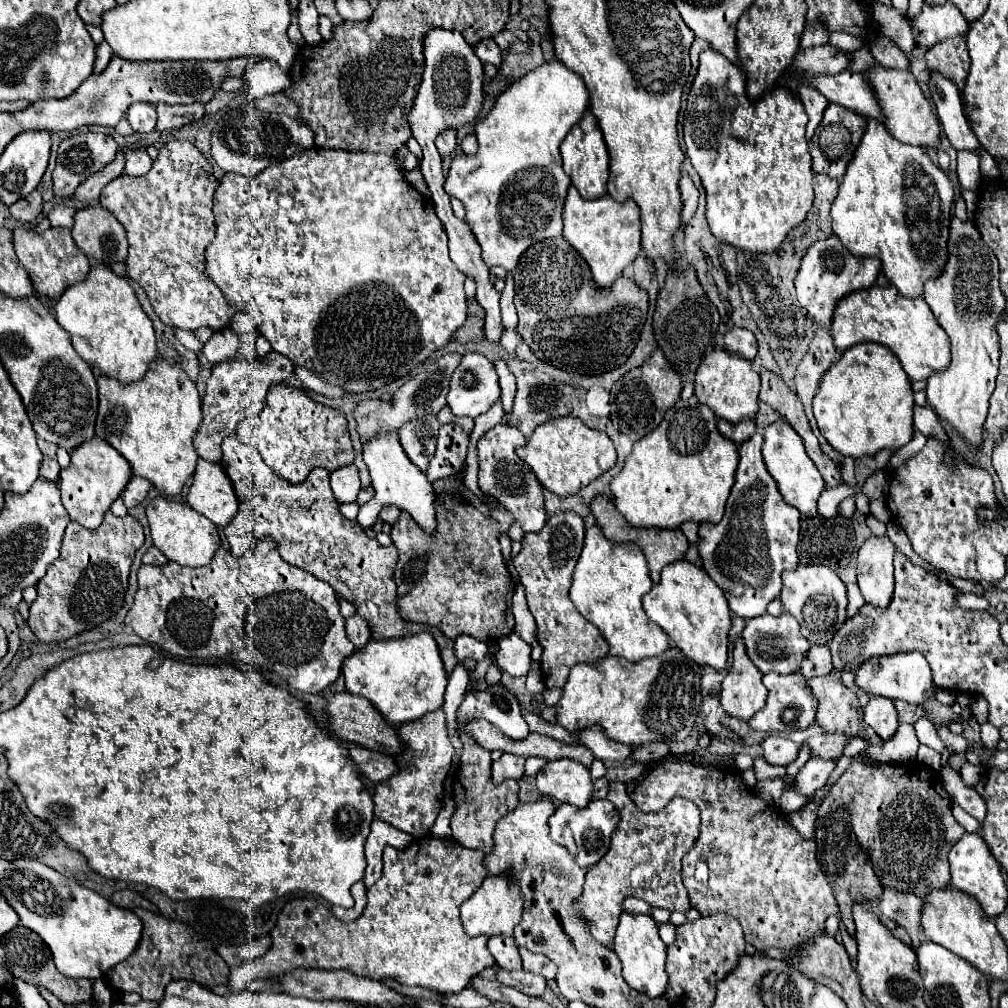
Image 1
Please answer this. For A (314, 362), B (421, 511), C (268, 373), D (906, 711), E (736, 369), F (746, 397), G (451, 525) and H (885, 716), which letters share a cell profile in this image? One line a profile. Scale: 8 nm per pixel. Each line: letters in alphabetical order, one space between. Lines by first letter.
A
B
C
D
E F
G
H

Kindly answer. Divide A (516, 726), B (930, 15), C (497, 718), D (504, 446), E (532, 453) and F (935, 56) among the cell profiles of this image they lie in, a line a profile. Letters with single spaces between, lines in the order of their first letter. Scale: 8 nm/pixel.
A C
B
D
E
F

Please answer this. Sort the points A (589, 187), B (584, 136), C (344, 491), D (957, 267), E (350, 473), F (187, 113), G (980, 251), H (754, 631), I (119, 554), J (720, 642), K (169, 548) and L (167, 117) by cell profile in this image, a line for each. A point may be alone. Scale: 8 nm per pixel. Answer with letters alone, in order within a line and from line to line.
A B
C E
D G
F L
H
I
J
K

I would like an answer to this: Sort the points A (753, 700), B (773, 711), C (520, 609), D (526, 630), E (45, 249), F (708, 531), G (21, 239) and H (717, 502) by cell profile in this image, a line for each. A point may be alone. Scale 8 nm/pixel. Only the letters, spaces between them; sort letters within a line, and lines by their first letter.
A
B
C D
E G
F
H

